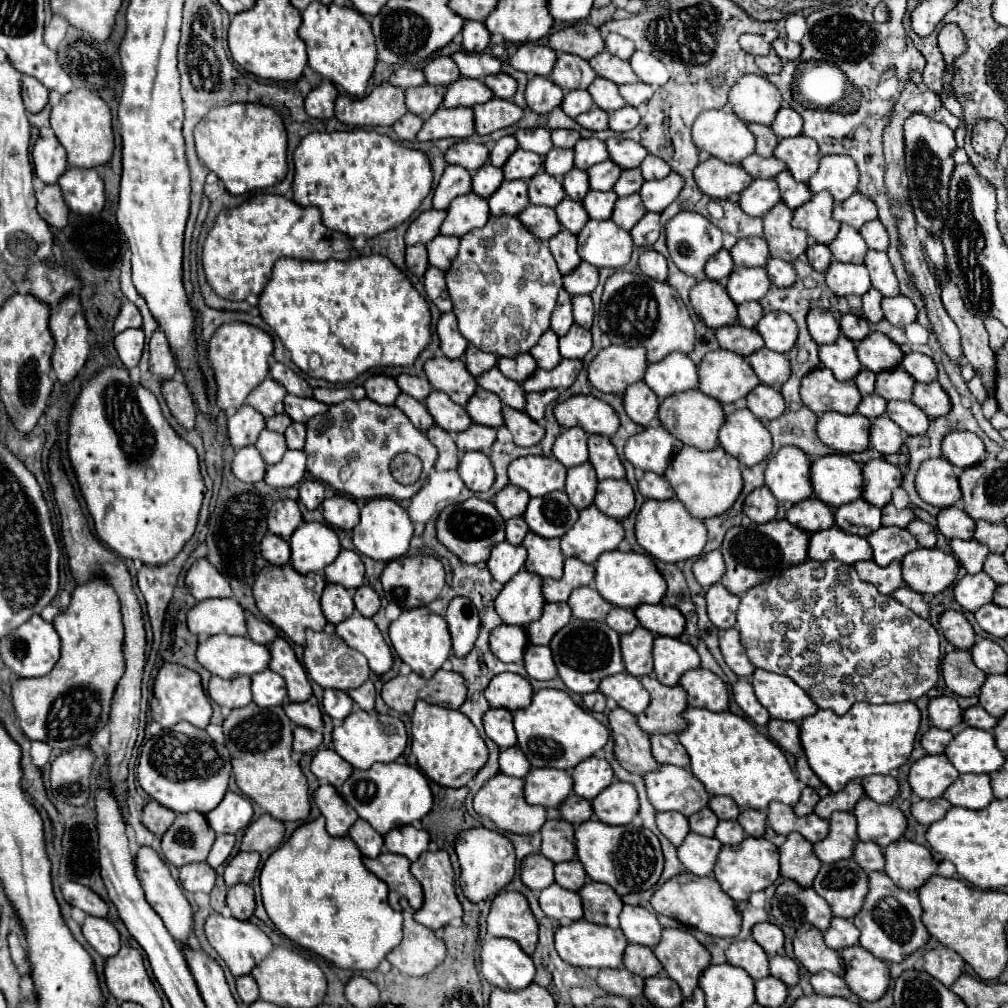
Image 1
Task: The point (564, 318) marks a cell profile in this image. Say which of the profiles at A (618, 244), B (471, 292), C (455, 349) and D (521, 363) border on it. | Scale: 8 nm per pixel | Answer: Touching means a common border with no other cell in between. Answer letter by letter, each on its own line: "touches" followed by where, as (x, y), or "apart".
A: apart
B: touches (554, 307)
C: apart
D: apart

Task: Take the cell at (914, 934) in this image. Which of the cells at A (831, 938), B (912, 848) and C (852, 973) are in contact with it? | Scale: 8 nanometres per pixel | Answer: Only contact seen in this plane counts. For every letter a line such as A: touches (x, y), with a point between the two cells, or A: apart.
A: touches (857, 929)
B: touches (896, 885)
C: touches (873, 954)

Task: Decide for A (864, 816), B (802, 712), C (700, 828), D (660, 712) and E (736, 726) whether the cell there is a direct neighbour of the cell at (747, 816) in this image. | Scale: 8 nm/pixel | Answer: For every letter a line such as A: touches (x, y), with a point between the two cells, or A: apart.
A: apart
B: apart
C: apart
D: apart
E: touches (754, 809)

